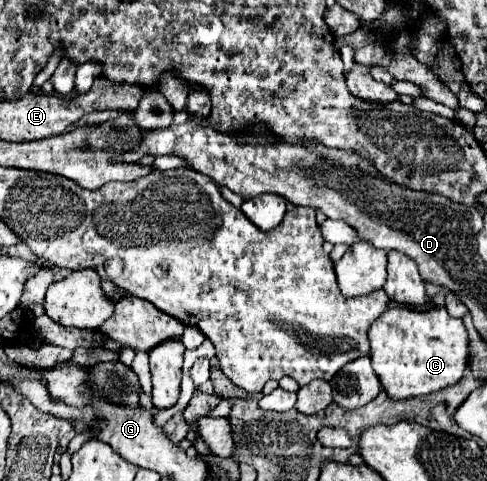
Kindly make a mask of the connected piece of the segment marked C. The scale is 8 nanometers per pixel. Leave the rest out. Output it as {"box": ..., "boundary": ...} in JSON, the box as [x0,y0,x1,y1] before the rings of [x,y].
{"box":[369,306,469,400],"boundary":[[[391,306],[391,310],[371,326],[369,342],[373,370],[391,400],[407,400],[453,386],[467,368],[469,338],[465,326],[461,318],[451,318],[445,308],[421,312],[405,306]]]}

